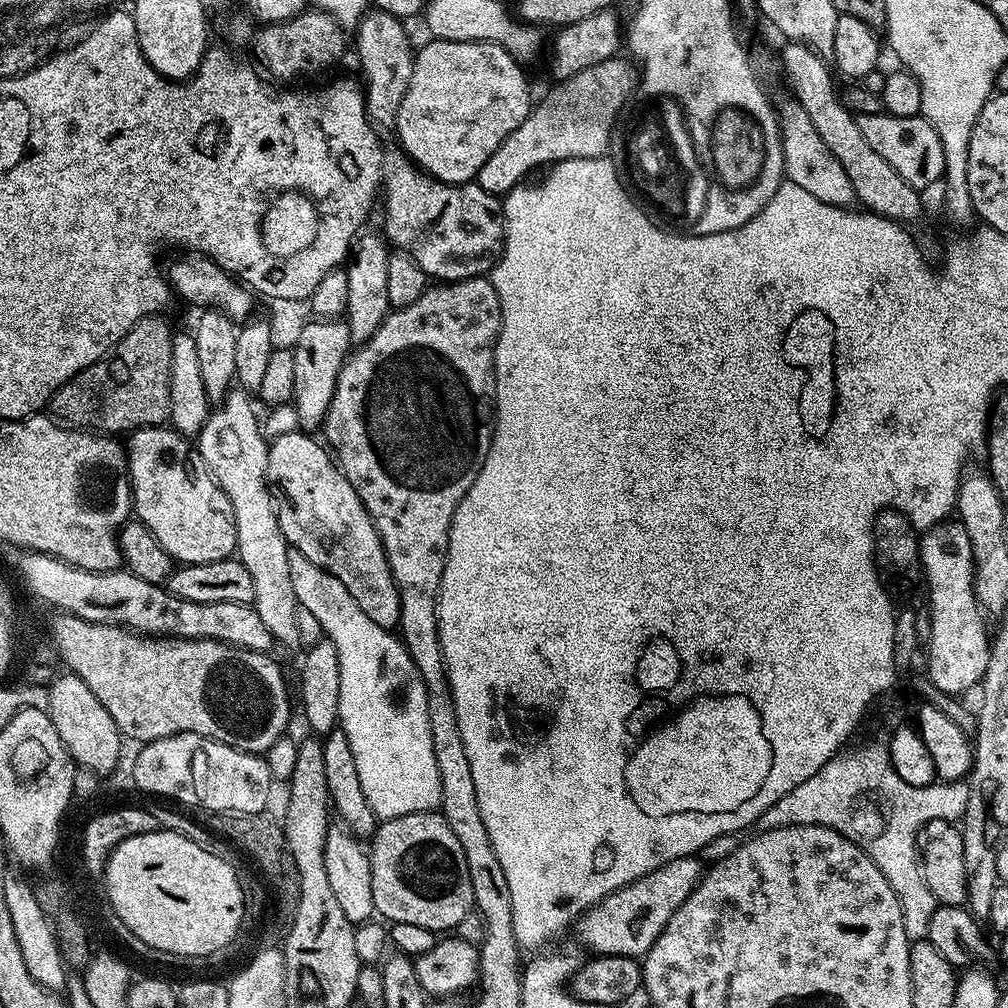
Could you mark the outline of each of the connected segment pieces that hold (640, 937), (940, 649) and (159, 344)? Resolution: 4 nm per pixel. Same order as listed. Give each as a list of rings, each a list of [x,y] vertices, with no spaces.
[[[695,855],[674,858],[592,905],[574,924],[574,932],[580,935],[581,942],[590,950],[588,952],[597,956],[643,958],[654,946],[658,934],[662,934],[666,922],[674,918],[678,906],[682,906],[682,902],[686,902],[686,898],[690,898],[693,890],[700,885],[706,868],[696,859]]]
[[[945,519],[923,533],[920,557],[924,563],[926,584],[928,580],[926,610],[932,616],[932,629],[926,643],[926,675],[938,690],[956,698],[961,695],[959,692],[975,689],[983,681],[990,647],[990,632],[988,636],[988,628],[984,625],[986,613],[976,600],[974,590],[976,567],[970,534],[959,519]]]
[[[153,314],[150,316],[144,316],[141,320],[133,324],[130,331],[127,332],[123,338],[112,347],[112,351],[108,353],[104,359],[99,360],[97,364],[92,364],[88,368],[84,368],[75,376],[73,380],[68,380],[62,387],[57,390],[51,399],[47,403],[47,409],[49,413],[58,419],[61,423],[67,424],[69,427],[73,427],[77,430],[86,430],[90,427],[98,427],[96,425],[101,424],[103,431],[118,434],[116,432],[120,430],[126,430],[125,432],[135,430],[142,427],[161,427],[165,425],[169,419],[169,406],[170,406],[170,358],[172,357],[172,338],[174,335],[173,329],[168,329],[168,324],[163,320],[163,315]]]

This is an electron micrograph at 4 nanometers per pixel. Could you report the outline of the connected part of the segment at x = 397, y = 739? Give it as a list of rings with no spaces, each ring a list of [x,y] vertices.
[[[289,547],[288,557],[290,558],[290,582],[294,582],[297,605],[310,610],[310,614],[314,614],[314,618],[318,618],[321,633],[327,639],[332,640],[338,650],[338,662],[340,663],[340,718],[338,724],[339,727],[343,728],[346,738],[350,738],[350,750],[354,750],[354,766],[358,766],[358,779],[362,782],[366,802],[370,802],[372,812],[381,821],[392,820],[395,816],[405,816],[411,812],[426,812],[435,809],[440,802],[440,779],[438,778],[438,766],[434,762],[434,754],[432,753],[426,690],[410,654],[391,631],[385,630],[382,626],[370,622],[370,618],[366,618],[366,614],[358,606],[358,602],[354,602],[350,590],[346,590],[346,586],[342,586],[342,582],[338,578],[334,578],[332,572],[328,572],[325,568],[320,568],[314,562],[310,562],[310,558],[306,558],[297,548]]]

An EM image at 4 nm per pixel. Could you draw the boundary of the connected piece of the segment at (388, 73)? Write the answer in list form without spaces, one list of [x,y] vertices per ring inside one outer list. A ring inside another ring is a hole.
[[[368,10],[365,11],[364,15],[361,16],[359,24],[354,29],[354,35],[356,35],[356,56],[360,59],[360,72],[364,75],[362,79],[362,91],[364,94],[364,110],[368,113],[368,119],[372,121],[373,125],[377,129],[385,130],[384,128],[391,129],[396,122],[396,111],[398,106],[402,106],[402,98],[406,94],[408,89],[408,79],[412,77],[412,62],[414,59],[414,48],[408,45],[408,32],[404,29],[405,21],[398,16],[391,16],[388,12],[382,12],[379,10]]]

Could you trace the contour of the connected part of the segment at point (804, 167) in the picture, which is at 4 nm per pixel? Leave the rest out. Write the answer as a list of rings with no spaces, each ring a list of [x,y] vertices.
[[[788,98],[784,105],[779,105],[778,119],[787,183],[802,186],[802,190],[814,194],[818,202],[826,202],[830,206],[847,208],[855,205],[857,198],[854,186],[850,186],[850,177],[846,175],[846,170],[842,170],[842,162],[838,162],[834,154],[830,154],[826,142],[822,142],[822,138],[818,135],[818,130],[814,130],[810,114],[806,114],[806,110],[802,110],[802,106],[796,103],[795,99]]]

